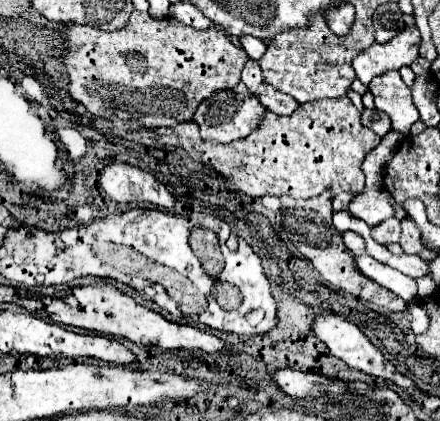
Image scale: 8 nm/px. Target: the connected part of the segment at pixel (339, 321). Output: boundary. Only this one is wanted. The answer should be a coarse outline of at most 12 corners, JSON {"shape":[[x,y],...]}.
{"shape":[[337,314],[313,328],[347,366],[381,376],[417,394],[355,324]]}

